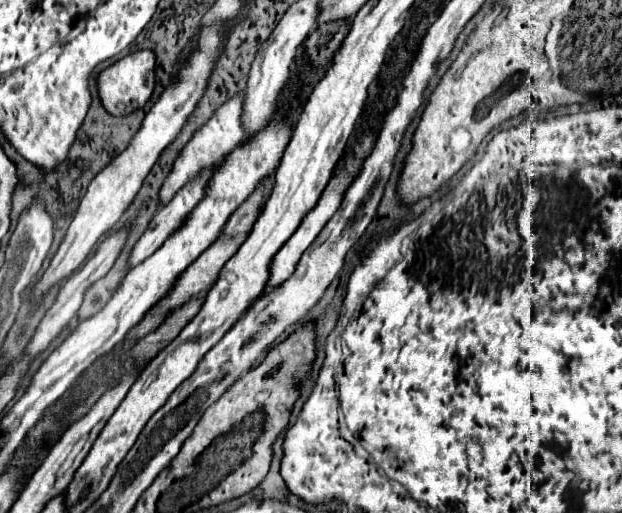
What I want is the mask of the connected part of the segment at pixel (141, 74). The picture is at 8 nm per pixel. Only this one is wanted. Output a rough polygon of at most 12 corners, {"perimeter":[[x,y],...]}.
{"perimeter":[[133,52],[99,76],[113,116],[141,110],[153,96],[155,52]]}

